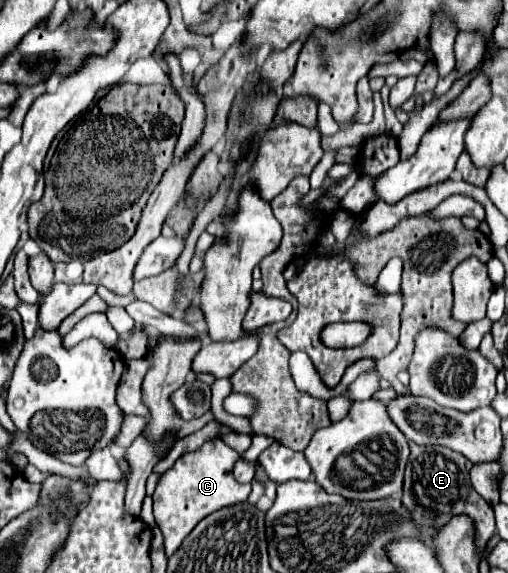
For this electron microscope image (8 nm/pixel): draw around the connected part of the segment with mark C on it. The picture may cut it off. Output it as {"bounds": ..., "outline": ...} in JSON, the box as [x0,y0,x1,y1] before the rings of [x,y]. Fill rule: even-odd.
{"bounds":[154,437,252,555],"outline":[[[218,437],[204,443],[198,451],[178,457],[176,463],[160,477],[154,491],[154,518],[164,536],[166,555],[172,555],[180,547],[200,519],[212,511],[248,499],[252,485],[240,485],[232,475],[236,457],[240,455]]]}

